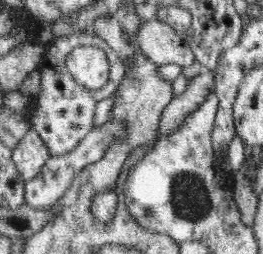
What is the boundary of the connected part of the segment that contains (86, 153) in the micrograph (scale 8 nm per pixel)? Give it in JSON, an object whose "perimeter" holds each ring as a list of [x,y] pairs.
{"perimeter":[[[113,121],[95,128],[86,138],[79,143],[70,154],[62,157],[48,159],[48,162],[42,167],[39,175],[24,184],[25,204],[41,211],[51,211],[51,208],[64,195],[70,184],[79,176],[84,167],[97,163],[107,153],[110,142],[125,135],[127,127],[121,121]]]}

